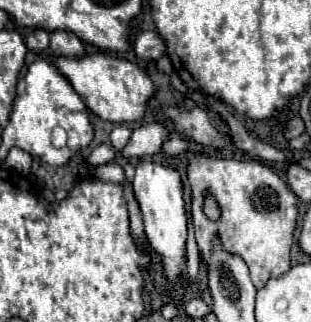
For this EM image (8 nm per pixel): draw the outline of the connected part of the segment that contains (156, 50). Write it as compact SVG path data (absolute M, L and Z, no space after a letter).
M141 32L135 38L135 52L141 60L159 60L165 56L165 42L157 32Z

